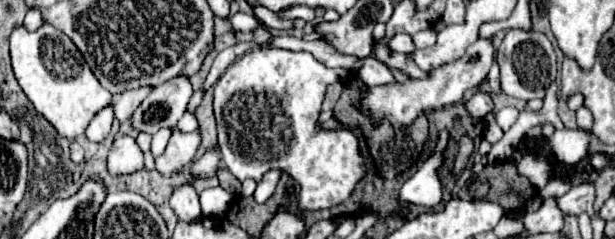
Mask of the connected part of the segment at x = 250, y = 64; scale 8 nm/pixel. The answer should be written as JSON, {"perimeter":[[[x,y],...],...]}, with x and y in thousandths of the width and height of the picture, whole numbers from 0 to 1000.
{"perimeter":[[[446,201],[410,209],[387,243],[377,276],[371,276],[371,293],[358,318],[358,335],[348,360],[348,485],[354,519],[354,611],[361,628],[361,669],[367,703],[390,762],[400,745],[426,753],[429,720],[442,703],[472,728],[478,770],[485,778],[485,854],[491,879],[527,879],[566,837],[576,778],[592,745],[595,720],[592,661],[585,653],[582,628],[582,577],[566,536],[524,552],[520,527],[514,519],[530,393],[530,360],[553,335],[550,301],[566,293],[533,285],[524,259],[517,259],[504,218],[472,218]]]}

